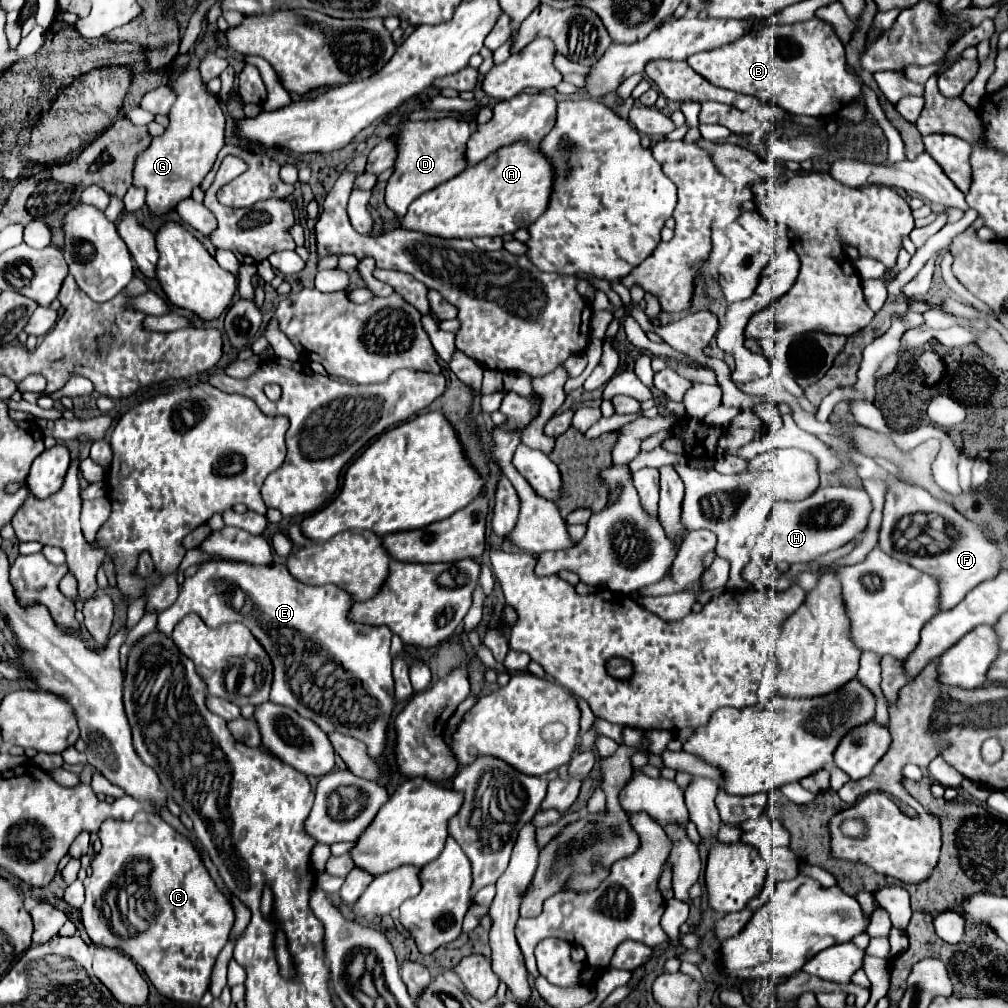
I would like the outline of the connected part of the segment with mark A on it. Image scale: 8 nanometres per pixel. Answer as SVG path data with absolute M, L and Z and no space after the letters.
M511 144L497 156L483 160L483 164L469 166L459 176L419 196L399 220L399 228L445 240L513 234L517 228L533 224L545 212L551 180L551 164L539 156L537 146Z

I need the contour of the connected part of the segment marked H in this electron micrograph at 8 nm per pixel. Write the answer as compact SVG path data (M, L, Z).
M827 486L827 488L817 488L809 498L801 502L775 502L769 518L763 518L755 526L749 526L749 536L747 536L747 550L749 550L749 560L753 546L757 546L757 552L763 558L775 564L776 568L786 572L797 562L809 562L815 560L835 548L845 546L851 542L865 526L871 514L871 500L863 488L853 488L853 486Z

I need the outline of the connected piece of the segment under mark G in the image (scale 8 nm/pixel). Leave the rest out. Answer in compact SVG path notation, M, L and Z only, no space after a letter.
M185 68L169 82L177 100L169 110L169 126L163 136L153 138L149 148L141 152L133 170L133 184L147 188L147 206L153 214L165 214L175 208L179 200L189 198L193 186L201 184L211 170L217 152L225 140L225 116L217 98L207 90L201 80L199 68Z

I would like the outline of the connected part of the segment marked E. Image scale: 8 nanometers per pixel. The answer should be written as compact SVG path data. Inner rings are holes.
M207 560L197 566L191 578L185 578L177 602L159 614L157 632L171 636L173 626L189 612L203 618L207 626L219 626L225 622L245 624L257 640L261 640L269 652L275 666L275 684L271 690L271 700L295 708L301 716L311 718L319 724L323 732L343 732L361 740L367 746L371 758L379 758L381 748L385 748L383 732L387 734L387 724L393 712L393 678L391 678L391 632L387 626L359 626L347 620L347 610L353 606L349 594L337 586L307 586L295 580L285 564L253 566L237 560Z

